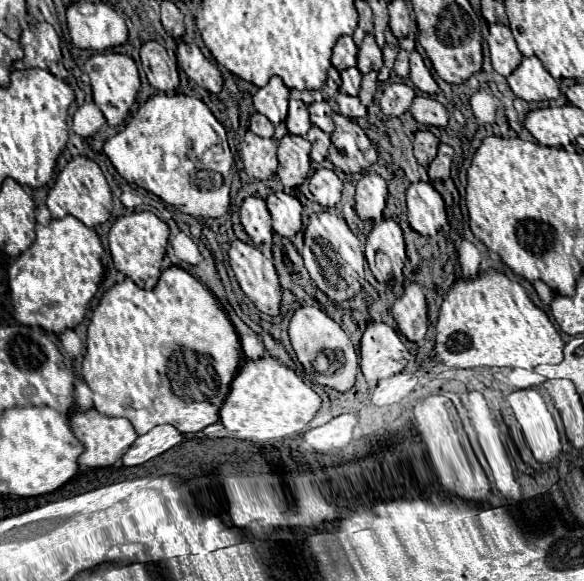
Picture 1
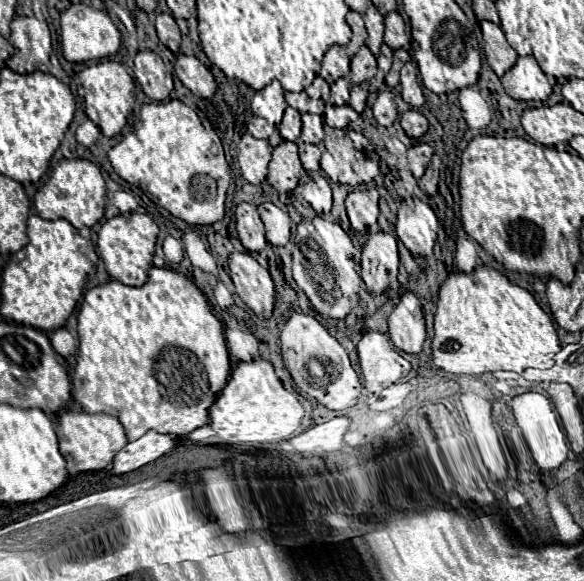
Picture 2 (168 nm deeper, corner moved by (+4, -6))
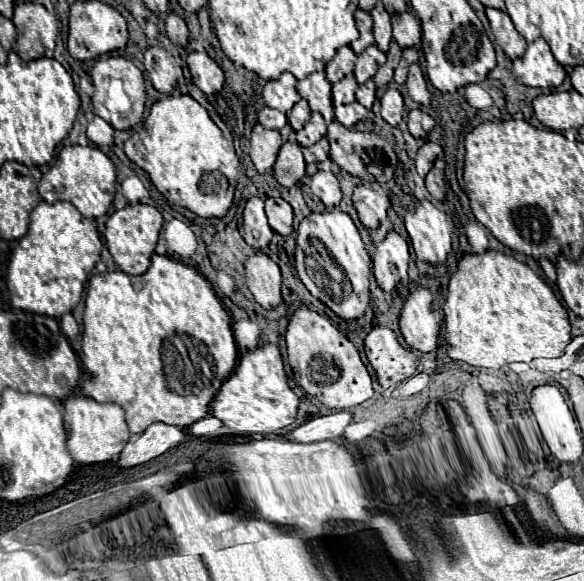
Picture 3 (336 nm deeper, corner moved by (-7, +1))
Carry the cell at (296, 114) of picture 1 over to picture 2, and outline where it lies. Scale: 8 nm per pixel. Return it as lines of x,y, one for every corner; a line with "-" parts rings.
293,107
285,109
283,121
279,125
279,133
287,141
297,141
299,139
299,135
301,135
301,115
299,115
299,111
295,111

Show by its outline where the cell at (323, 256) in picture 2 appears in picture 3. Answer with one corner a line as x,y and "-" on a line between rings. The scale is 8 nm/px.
312,212
300,222
294,266
308,292
324,302
336,316
346,322
364,316
370,304
368,284
372,276
372,260
364,248
358,228
346,212

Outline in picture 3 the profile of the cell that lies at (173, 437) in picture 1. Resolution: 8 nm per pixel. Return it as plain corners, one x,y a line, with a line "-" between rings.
164,422
150,424
136,440
128,442
120,452
118,464
122,468
132,468
164,454
166,450
178,446
184,440
184,432
178,426

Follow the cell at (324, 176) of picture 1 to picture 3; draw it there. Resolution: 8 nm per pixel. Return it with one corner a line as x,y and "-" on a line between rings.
318,170
314,176
312,176
312,192
324,202
324,206
328,210
334,210
338,208
340,200
342,200
342,192
340,192
340,184
338,184
338,178
332,174
332,172
322,172

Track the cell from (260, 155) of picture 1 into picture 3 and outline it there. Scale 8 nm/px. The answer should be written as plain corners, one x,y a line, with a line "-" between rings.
260,124
254,126
250,136
250,158
260,174
272,170
280,146
282,146
282,136
278,130
268,130
262,128

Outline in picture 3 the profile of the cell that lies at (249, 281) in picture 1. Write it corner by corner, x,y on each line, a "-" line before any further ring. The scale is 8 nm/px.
256,252
244,262
246,268
246,286
250,288
254,300
266,308
272,310
280,304
280,268
274,260
270,260
266,254

